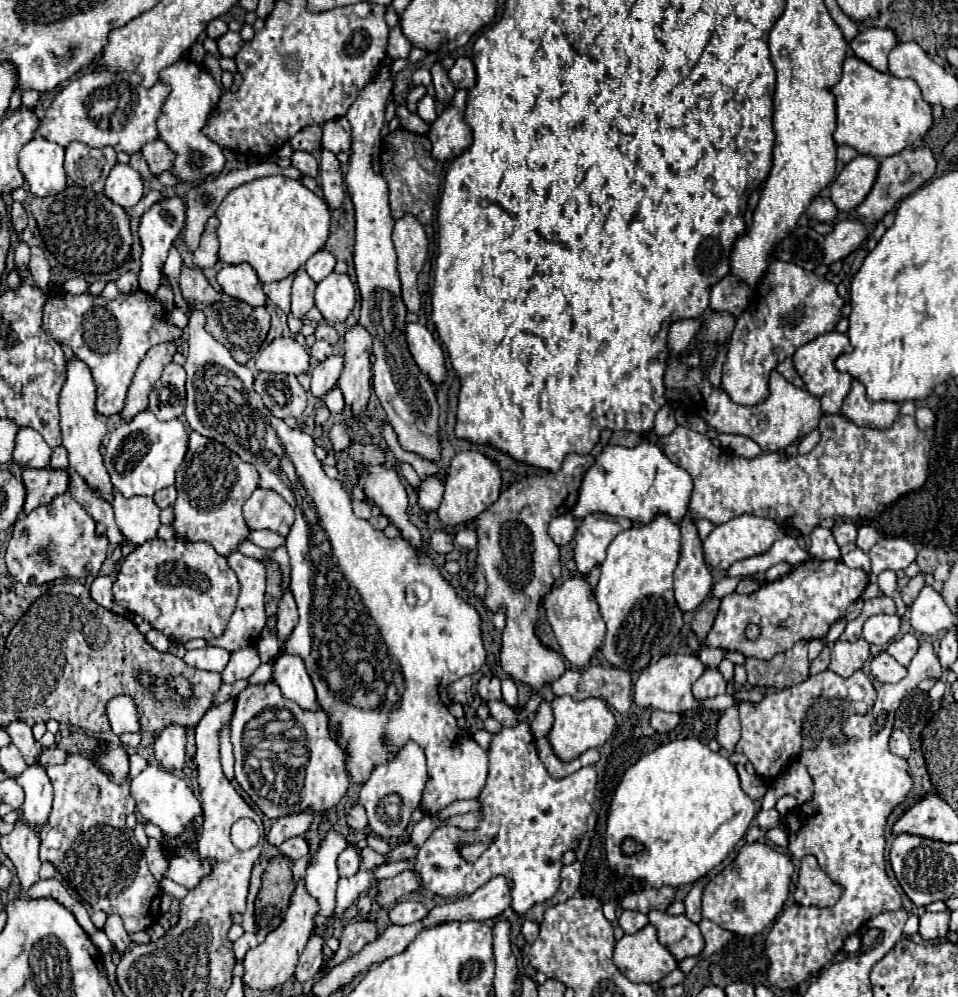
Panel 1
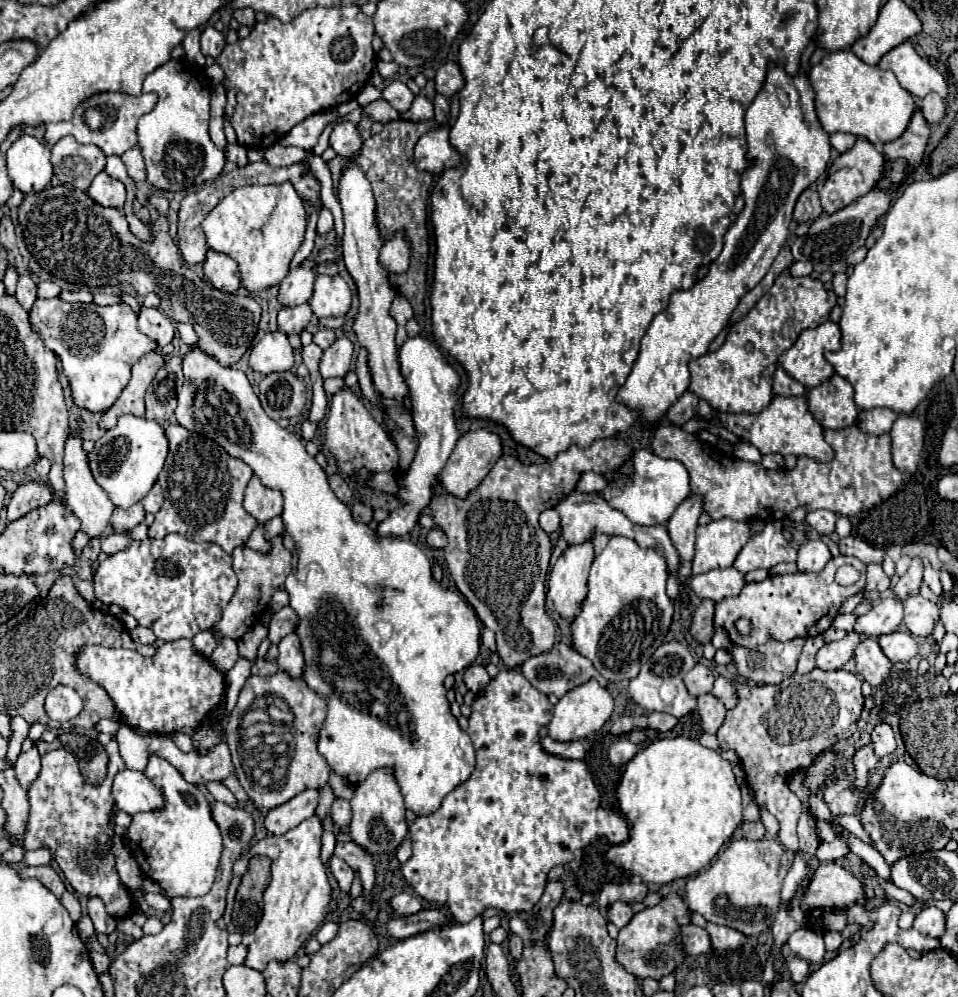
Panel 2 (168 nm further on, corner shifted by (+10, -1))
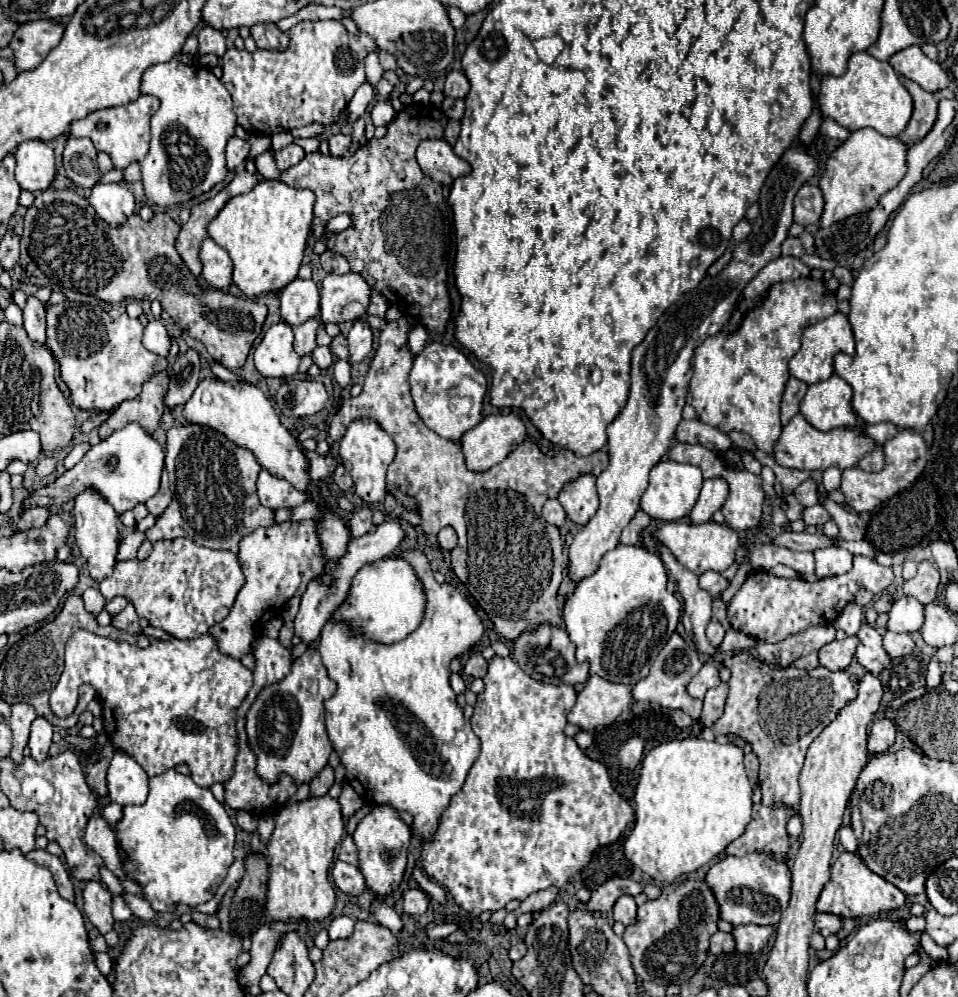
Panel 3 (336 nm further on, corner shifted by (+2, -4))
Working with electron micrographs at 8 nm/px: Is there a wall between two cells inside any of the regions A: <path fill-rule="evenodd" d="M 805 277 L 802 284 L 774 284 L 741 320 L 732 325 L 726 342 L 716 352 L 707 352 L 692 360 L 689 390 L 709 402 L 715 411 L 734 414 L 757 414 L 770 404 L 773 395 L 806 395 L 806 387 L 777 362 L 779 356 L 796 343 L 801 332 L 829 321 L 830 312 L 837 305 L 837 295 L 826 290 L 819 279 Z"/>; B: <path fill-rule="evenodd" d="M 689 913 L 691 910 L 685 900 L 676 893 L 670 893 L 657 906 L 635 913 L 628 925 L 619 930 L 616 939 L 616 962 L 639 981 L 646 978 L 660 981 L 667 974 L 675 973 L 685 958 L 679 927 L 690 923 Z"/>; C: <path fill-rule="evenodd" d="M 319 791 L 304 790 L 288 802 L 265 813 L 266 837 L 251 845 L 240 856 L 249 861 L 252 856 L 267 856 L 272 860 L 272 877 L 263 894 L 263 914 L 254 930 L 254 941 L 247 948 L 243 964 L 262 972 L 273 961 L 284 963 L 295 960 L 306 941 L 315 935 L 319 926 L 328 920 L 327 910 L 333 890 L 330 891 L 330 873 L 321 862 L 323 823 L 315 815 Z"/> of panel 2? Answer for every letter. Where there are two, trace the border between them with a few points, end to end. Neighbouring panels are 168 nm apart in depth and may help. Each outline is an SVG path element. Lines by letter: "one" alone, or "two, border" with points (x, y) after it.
A: two, border (777, 365), (771, 377), (773, 394)
B: one
C: two, border (314, 815), (304, 819), (281, 835), (266, 835)

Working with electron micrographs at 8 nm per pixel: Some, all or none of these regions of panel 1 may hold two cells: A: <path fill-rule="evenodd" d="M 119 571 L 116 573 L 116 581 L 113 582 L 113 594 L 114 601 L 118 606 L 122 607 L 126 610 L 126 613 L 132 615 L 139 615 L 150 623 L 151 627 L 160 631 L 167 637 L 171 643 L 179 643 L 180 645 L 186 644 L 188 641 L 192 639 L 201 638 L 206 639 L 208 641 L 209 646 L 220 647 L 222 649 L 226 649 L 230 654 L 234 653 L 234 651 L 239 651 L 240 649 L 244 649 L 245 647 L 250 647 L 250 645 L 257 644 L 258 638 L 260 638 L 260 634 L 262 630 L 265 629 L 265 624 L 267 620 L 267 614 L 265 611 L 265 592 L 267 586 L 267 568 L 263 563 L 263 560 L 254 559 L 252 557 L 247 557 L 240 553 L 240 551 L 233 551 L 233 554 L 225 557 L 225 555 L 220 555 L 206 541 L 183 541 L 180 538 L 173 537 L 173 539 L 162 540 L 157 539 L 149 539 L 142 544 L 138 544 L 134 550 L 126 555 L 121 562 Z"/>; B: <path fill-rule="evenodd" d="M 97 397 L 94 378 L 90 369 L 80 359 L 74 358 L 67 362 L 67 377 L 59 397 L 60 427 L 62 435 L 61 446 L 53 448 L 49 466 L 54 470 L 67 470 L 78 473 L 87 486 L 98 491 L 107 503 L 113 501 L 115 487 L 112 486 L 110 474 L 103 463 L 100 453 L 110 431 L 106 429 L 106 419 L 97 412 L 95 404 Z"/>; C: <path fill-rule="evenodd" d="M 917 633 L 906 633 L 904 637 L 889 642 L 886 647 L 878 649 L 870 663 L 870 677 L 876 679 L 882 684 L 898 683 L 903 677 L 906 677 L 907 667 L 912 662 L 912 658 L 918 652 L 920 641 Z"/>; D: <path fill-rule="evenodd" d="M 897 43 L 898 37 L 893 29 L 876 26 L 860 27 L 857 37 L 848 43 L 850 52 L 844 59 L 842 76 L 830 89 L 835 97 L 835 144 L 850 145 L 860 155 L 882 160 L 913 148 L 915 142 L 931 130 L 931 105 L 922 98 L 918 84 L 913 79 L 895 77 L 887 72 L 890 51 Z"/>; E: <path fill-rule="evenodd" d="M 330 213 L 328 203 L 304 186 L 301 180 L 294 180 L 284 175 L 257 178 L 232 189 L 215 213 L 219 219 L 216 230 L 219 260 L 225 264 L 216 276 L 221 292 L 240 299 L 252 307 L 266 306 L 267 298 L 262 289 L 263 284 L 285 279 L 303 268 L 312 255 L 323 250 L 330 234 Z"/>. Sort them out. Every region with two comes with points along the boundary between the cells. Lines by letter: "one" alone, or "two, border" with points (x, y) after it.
A: two, border (227, 558), (240, 588), (235, 608), (222, 634), (208, 641)
B: two, border (60, 446), (67, 452), (69, 470)
C: two, border (883, 649), (895, 658), (906, 667)
D: two, border (849, 52), (865, 60), (878, 70), (886, 72)
E: two, border (225, 264), (245, 261), (256, 273), (257, 279), (262, 284)

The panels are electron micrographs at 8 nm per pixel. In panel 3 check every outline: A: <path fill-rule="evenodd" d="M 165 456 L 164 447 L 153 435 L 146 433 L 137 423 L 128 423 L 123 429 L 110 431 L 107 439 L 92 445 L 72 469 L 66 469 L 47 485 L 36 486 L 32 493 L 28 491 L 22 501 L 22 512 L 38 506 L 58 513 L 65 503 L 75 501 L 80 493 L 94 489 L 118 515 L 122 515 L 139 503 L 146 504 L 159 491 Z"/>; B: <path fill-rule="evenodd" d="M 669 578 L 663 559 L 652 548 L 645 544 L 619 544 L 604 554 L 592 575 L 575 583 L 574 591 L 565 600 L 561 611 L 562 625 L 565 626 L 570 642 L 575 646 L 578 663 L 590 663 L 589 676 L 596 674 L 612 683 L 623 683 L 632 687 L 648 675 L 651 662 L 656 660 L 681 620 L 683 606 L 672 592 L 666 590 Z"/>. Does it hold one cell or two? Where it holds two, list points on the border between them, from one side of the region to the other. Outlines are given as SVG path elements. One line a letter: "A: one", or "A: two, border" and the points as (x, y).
A: one
B: one

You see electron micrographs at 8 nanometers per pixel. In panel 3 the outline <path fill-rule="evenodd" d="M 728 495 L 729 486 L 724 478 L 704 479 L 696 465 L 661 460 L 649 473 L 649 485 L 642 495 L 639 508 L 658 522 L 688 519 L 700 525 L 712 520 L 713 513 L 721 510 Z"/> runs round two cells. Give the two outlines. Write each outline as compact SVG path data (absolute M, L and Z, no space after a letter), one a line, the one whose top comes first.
M661 460L649 473L649 485L642 495L639 508L658 522L685 520L694 508L704 480L702 471L696 465Z
M724 478L705 479L699 497L687 519L696 525L711 521L713 513L721 510L728 495L729 486Z

